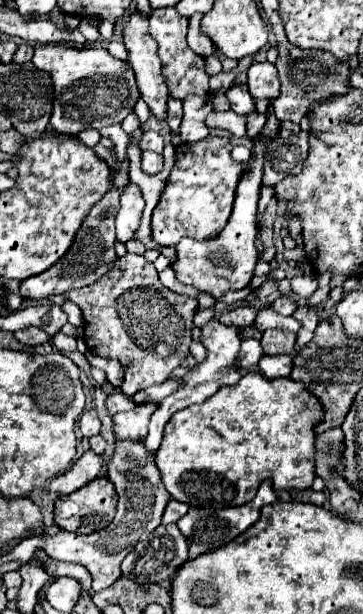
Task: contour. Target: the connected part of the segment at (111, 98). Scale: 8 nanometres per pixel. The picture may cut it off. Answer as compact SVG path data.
M36 45L32 63L50 73L54 81L54 111L50 125L58 133L78 135L84 129L102 129L122 123L140 97L134 71L128 63L114 59L106 49L74 49L66 45Z

